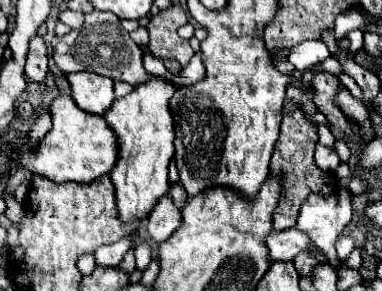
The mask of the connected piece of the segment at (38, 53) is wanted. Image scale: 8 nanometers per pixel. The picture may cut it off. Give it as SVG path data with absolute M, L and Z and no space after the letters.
M40 36L30 38L30 50L28 50L28 60L26 60L24 72L34 82L42 82L48 74L48 50Z

